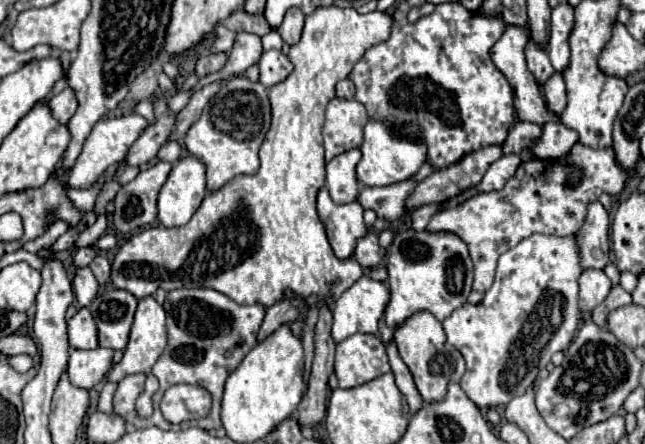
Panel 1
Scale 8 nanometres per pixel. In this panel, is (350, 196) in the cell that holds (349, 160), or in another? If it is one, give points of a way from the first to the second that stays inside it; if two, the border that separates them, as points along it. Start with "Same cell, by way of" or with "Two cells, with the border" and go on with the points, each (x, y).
Same cell, by way of (349, 178)

